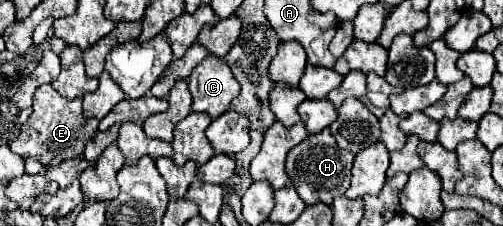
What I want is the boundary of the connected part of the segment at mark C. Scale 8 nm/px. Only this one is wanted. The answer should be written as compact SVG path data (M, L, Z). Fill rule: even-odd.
M207 55L189 75L189 91L193 95L193 111L207 113L211 119L215 119L215 117L223 115L229 109L231 101L239 95L239 85L235 81L229 65L225 63L225 59Z

